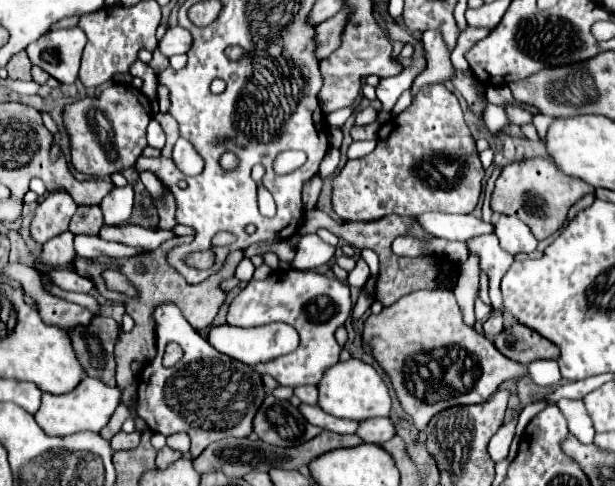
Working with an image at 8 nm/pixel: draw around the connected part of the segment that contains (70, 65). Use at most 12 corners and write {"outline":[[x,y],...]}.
{"outline":[[56,29],[26,47],[32,65],[60,83],[78,79],[86,35]]}

